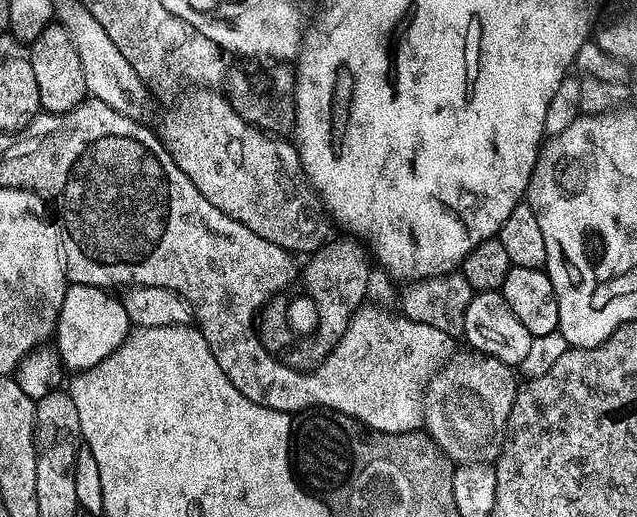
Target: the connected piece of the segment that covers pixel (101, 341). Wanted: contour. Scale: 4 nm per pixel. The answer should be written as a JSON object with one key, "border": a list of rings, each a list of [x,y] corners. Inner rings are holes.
{"border":[[[70,285],[65,301],[69,303],[69,306],[81,306],[81,302],[85,302],[85,306],[77,310],[77,322],[85,318],[85,326],[81,326],[81,330],[73,330],[73,326],[69,326],[69,338],[65,338],[65,326],[56,323],[56,353],[60,354],[62,363],[68,369],[70,366],[73,372],[93,370],[94,367],[110,358],[131,336],[131,329],[129,330],[131,321],[121,300],[110,296],[110,298],[97,298],[97,306],[89,302],[89,298],[93,298],[93,294],[97,294],[99,289],[99,287]],[[77,334],[81,334],[81,338],[77,338]]]}

